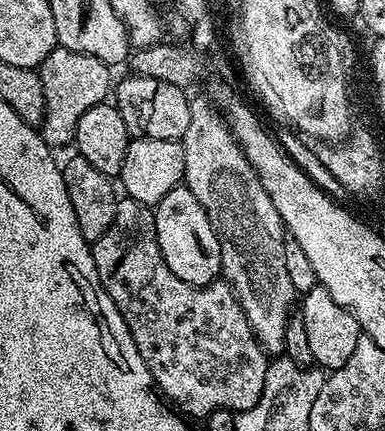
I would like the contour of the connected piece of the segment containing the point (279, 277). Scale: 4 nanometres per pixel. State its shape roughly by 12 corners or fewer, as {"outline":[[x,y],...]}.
{"outline":[[191,100],[184,184],[263,349],[296,309],[288,234],[213,100]]}

